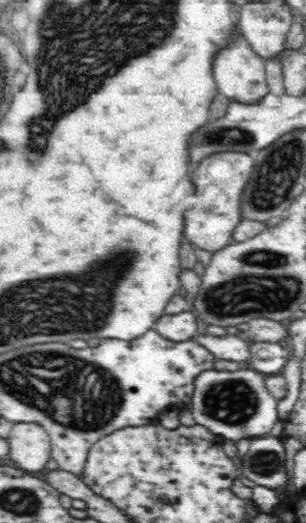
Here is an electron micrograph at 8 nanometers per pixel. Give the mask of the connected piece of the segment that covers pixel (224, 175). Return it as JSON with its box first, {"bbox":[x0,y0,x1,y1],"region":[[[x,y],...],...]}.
{"bbox":[184,152,255,253],"region":[[[220,152],[205,157],[194,165],[193,186],[195,199],[186,211],[184,238],[202,249],[214,253],[228,246],[233,229],[241,220],[241,193],[255,169],[255,157],[246,152]]]}

